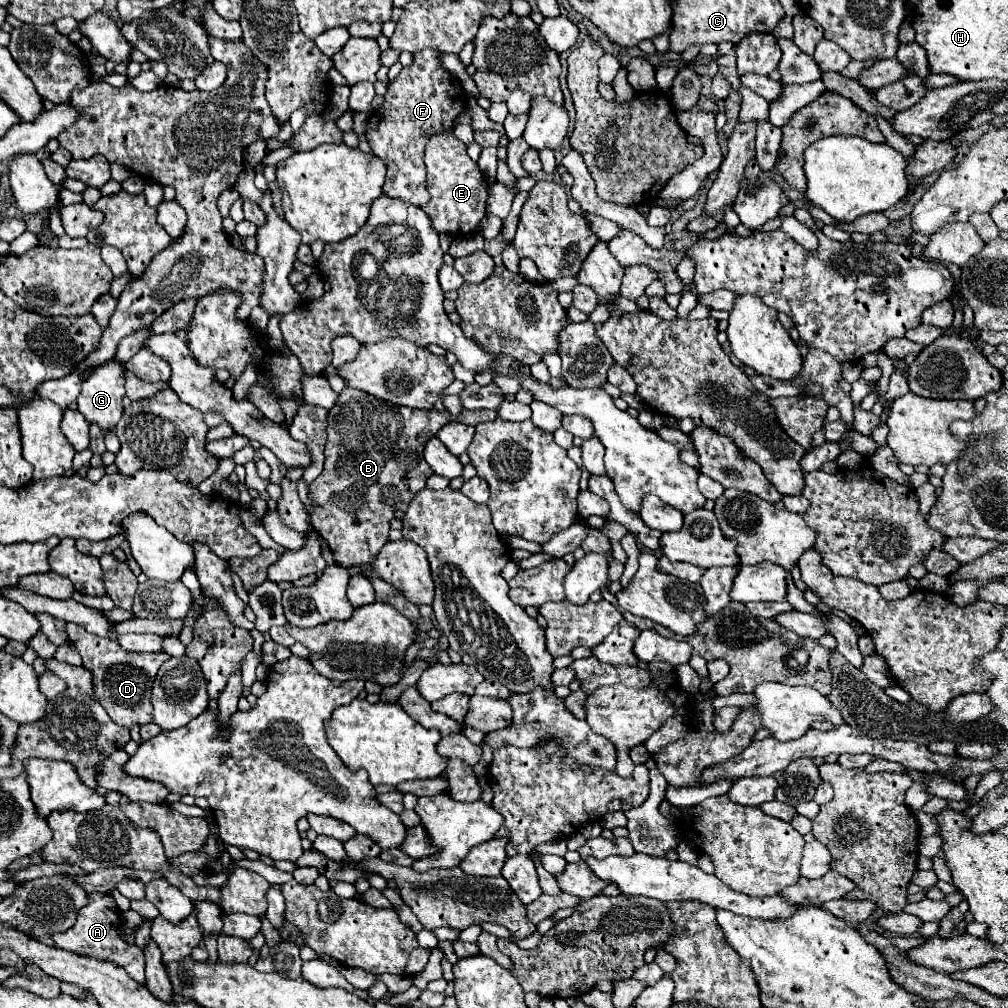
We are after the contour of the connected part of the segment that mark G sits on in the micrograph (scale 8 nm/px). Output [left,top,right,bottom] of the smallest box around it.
[77,360,125,432]

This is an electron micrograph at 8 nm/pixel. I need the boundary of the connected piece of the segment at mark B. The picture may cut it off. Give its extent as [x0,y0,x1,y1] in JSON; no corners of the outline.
[309,388,497,566]

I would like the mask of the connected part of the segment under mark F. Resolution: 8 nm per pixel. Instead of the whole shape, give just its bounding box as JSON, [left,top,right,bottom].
[365,48,467,206]

